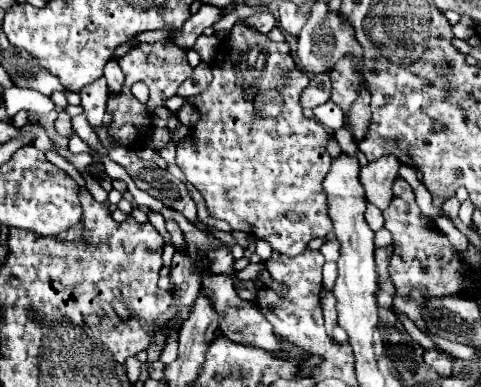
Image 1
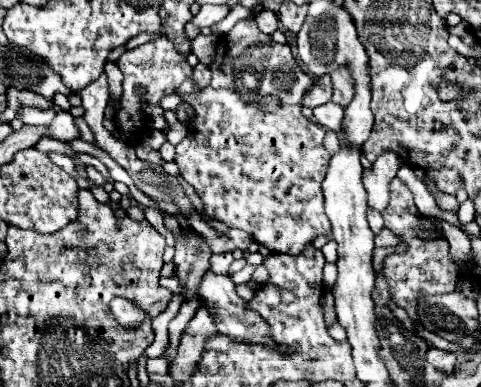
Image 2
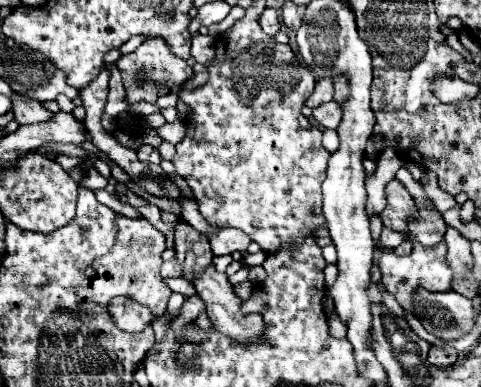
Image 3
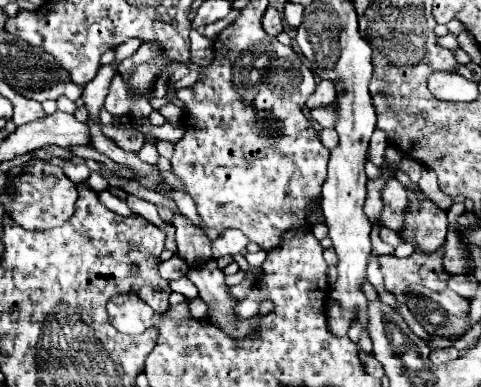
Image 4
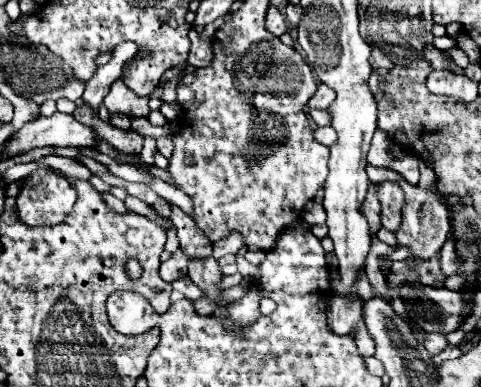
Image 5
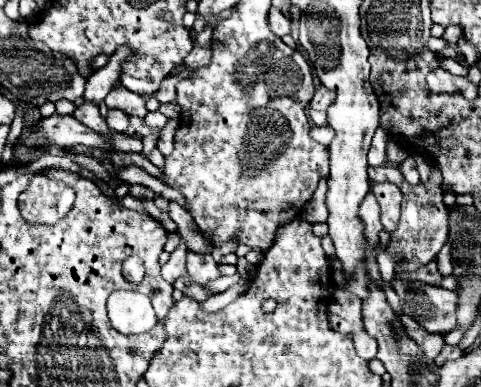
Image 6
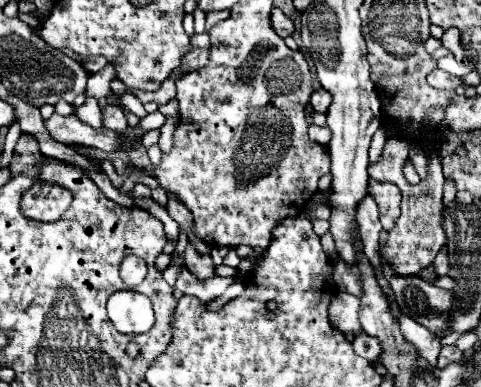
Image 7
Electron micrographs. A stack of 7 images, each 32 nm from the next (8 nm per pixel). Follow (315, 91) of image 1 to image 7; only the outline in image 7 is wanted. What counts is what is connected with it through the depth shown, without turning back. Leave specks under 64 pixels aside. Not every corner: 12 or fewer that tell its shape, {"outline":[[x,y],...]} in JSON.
{"outline":[[318,88],[310,106],[316,112],[326,112],[332,102],[332,94]]}

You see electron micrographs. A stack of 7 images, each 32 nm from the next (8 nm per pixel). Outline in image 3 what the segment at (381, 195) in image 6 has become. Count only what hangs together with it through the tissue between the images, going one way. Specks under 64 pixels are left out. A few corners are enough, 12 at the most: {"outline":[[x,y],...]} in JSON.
{"outline":[[400,180],[388,184],[386,228],[410,240],[414,200]]}

